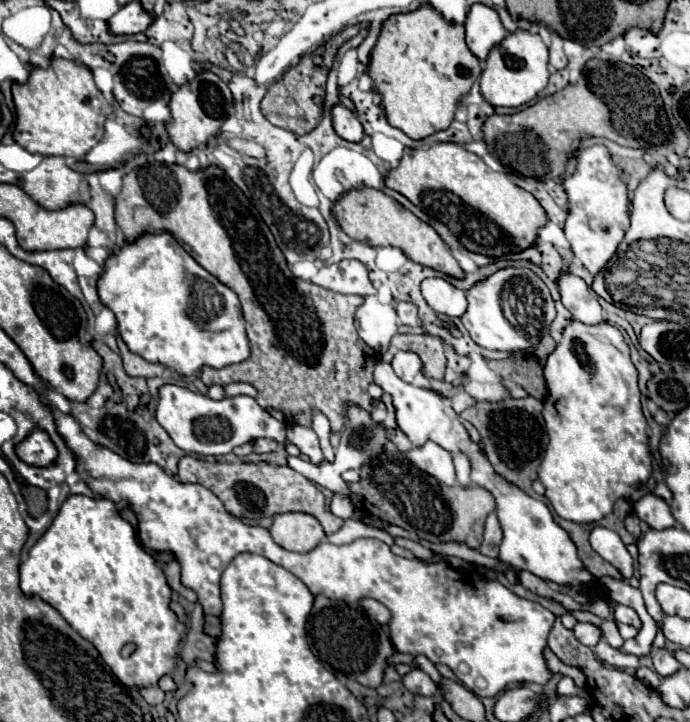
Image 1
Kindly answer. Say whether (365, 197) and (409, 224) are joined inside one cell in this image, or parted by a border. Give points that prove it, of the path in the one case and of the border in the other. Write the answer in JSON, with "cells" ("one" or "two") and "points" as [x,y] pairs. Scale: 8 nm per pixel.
{"cells":"one","points":[[386,208]]}

